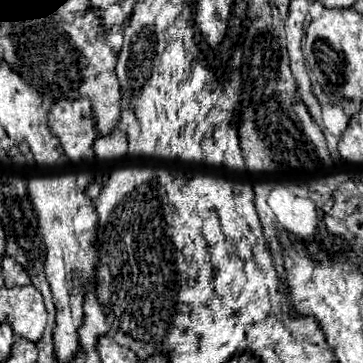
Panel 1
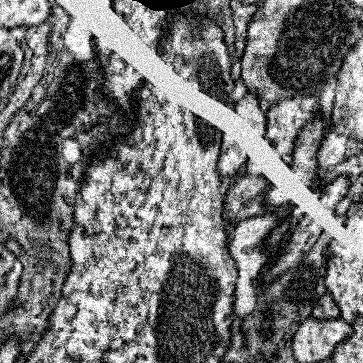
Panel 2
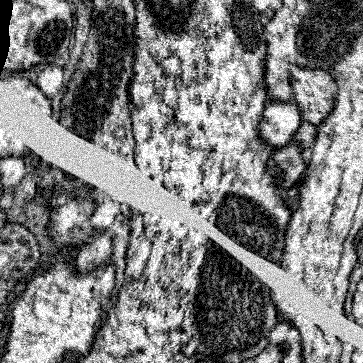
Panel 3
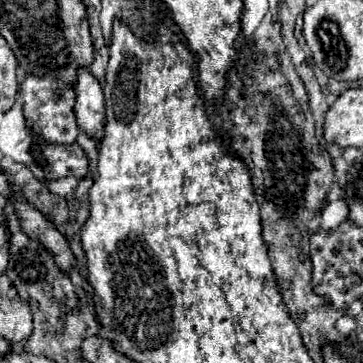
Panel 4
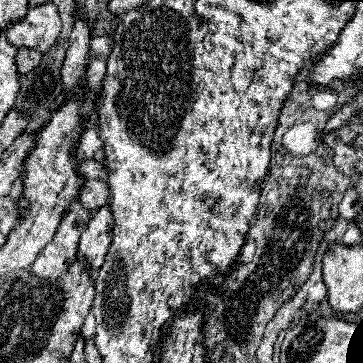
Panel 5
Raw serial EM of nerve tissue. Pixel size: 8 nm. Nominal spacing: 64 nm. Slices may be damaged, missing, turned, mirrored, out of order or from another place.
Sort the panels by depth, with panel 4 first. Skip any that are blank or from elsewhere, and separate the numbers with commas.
4, 2, 5, 1, 3

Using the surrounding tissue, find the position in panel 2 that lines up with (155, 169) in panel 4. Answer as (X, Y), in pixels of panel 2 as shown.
(171, 204)

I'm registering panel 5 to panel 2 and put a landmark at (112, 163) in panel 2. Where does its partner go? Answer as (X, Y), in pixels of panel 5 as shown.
(217, 242)

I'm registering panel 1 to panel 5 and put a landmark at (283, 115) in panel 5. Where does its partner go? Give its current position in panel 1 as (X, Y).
(270, 233)

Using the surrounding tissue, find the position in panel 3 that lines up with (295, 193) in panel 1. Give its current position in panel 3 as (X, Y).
(81, 241)

